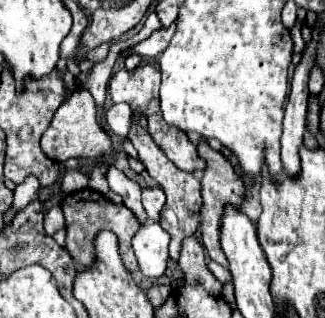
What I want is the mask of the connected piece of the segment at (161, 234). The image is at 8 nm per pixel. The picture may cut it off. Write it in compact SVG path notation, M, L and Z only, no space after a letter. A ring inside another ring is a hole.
M146 221L132 237L132 249L144 277L160 277L164 273L168 261L168 243L170 235L152 221Z

